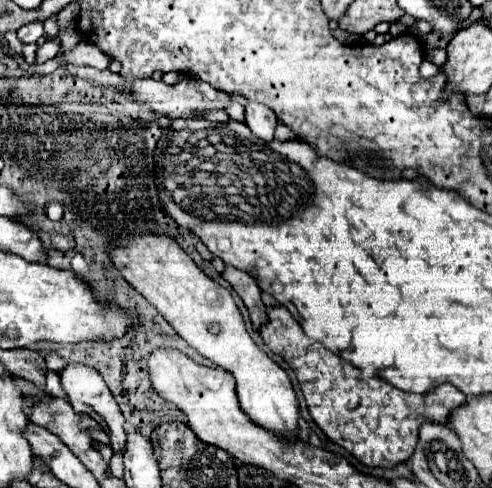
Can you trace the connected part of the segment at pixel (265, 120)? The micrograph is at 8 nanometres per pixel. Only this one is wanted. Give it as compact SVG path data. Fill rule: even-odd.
M246 104L246 126L254 136L270 142L274 138L274 128L278 126L276 114L264 104Z

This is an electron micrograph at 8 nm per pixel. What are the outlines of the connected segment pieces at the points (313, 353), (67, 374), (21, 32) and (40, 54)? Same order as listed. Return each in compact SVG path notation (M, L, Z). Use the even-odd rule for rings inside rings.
M284 306L268 308L268 322L260 328L260 334L264 344L280 354L296 372L310 416L320 430L370 468L392 468L408 460L418 440L418 424L422 424L422 420L446 422L448 412L466 402L466 396L452 384L440 384L421 396L401 391L380 378L364 380L352 376L352 372L348 372L352 366L334 352L322 348L322 344L312 342ZM418 396L422 397L422 404L417 403L417 398L421 398Z
M66 364L60 370L60 382L62 382L64 392L68 394L68 400L70 400L72 408L78 410L78 412L96 414L94 418L108 428L110 446L114 448L114 452L122 452L124 450L124 444L126 444L126 432L124 432L124 422L126 420L124 420L124 414L118 408L114 396L110 394L104 378L94 368L90 368L90 366L84 366L84 364Z
M43 22L27 24L17 31L17 37L24 44L35 43L43 35Z
M56 36L52 40L46 40L44 46L36 52L36 62L46 62L48 58L58 56L58 50L60 50L60 36Z

